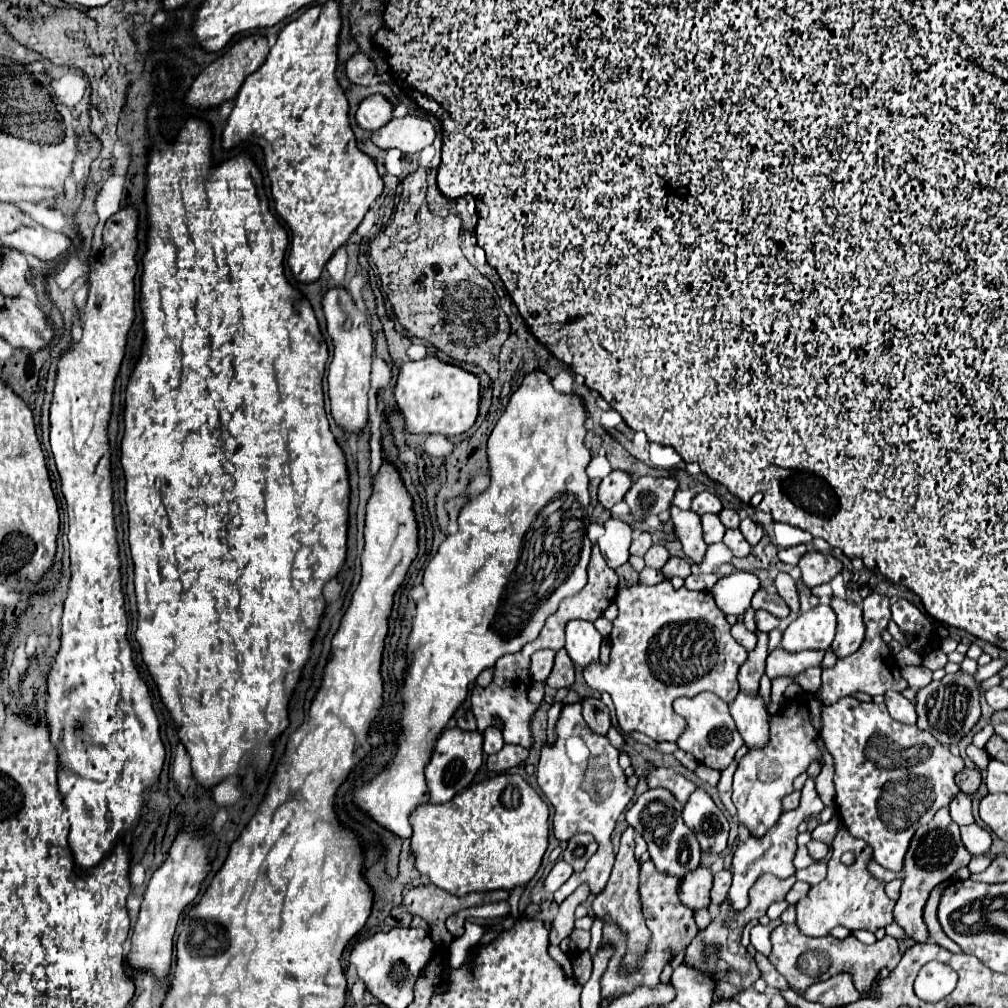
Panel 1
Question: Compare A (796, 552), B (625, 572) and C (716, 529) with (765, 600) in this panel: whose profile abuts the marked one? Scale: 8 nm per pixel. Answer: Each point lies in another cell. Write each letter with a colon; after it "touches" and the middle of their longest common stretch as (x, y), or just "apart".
A: apart
B: apart
C: apart

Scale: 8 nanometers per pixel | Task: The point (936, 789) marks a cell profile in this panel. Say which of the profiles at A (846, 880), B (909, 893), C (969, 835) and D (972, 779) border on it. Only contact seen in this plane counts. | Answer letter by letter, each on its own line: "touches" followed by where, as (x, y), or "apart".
A: touches (858, 838)
B: touches (913, 835)
C: apart
D: touches (956, 779)

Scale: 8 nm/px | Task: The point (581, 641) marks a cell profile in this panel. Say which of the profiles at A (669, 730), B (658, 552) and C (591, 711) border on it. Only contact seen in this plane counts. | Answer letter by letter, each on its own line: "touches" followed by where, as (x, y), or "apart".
A: touches (591, 663)
B: apart
C: apart

